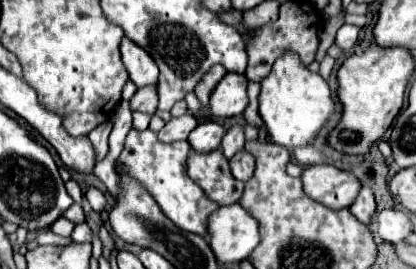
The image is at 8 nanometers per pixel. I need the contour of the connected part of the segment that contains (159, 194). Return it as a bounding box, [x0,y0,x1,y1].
[118,129,218,237]

